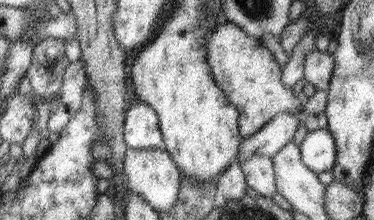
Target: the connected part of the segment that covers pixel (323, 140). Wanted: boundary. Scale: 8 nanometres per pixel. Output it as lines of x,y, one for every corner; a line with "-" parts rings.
328,127
308,133
300,148
301,160
310,170
321,174
335,168
337,147
333,133

